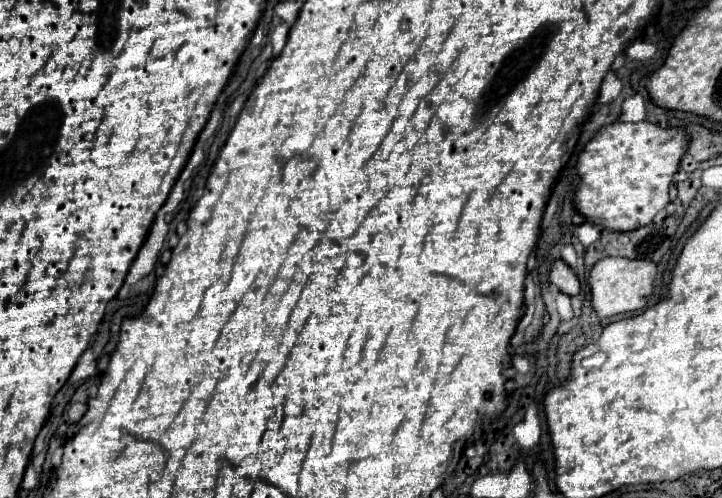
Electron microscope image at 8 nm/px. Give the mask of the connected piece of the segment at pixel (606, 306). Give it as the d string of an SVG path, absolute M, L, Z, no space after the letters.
M604 257L600 259L592 271L590 271L590 301L592 309L600 319L630 313L644 309L648 297L652 295L654 287L654 277L656 277L656 263L646 261L646 259L624 259L624 257Z

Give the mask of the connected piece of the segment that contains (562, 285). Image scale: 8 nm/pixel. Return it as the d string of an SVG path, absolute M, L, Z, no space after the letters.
M558 259L550 265L550 283L554 283L562 293L566 293L570 297L580 291L578 277L574 275L574 271L562 259Z

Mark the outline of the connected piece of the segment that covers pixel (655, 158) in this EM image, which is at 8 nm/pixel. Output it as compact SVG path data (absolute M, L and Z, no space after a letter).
M616 121L612 125L604 125L586 143L576 163L576 173L580 177L580 183L576 187L574 205L578 213L582 213L588 221L594 221L594 225L602 225L610 231L634 231L636 227L644 227L652 223L654 215L670 203L668 189L674 177L674 171L678 171L680 157L684 155L686 145L688 145L688 137L684 131L664 129L648 121L640 121L640 123Z

